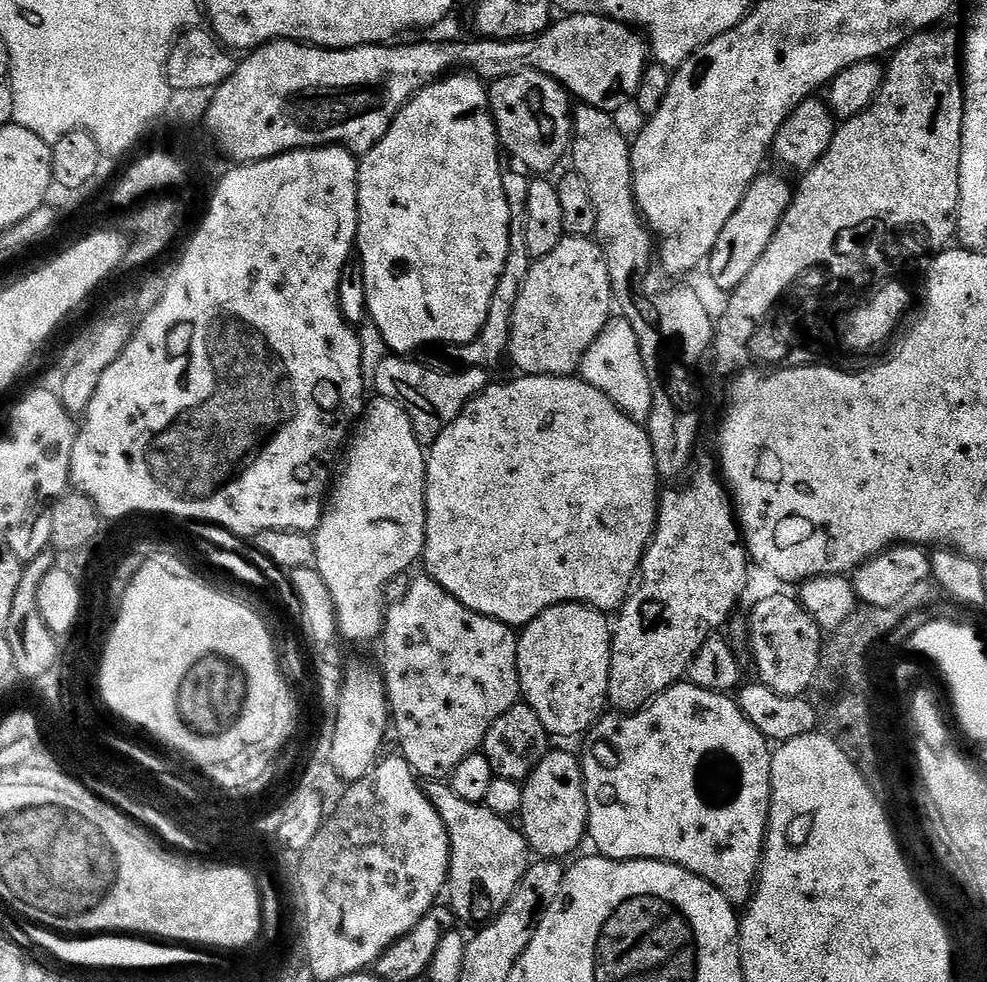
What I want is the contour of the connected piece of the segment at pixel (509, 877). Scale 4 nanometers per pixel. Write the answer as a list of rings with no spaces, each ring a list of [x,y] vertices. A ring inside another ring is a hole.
[[[430,780],[424,793],[434,802],[434,810],[442,818],[450,838],[450,870],[446,885],[452,913],[457,921],[483,925],[495,920],[520,889],[522,878],[530,863],[528,839],[511,819],[494,814],[490,809],[458,798],[451,783]]]

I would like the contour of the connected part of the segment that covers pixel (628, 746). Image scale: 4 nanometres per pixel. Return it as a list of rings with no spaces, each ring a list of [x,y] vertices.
[[[681,682],[666,689],[652,703],[638,712],[628,715],[601,715],[587,733],[588,745],[582,752],[584,769],[584,789],[588,803],[587,839],[599,855],[607,860],[664,860],[668,864],[677,864],[680,868],[690,870],[706,882],[710,882],[728,898],[733,906],[747,905],[754,892],[754,885],[760,875],[760,862],[764,858],[764,841],[768,834],[768,815],[772,805],[772,753],[768,741],[755,726],[742,714],[739,703],[731,695],[723,692],[702,690],[691,682]]]

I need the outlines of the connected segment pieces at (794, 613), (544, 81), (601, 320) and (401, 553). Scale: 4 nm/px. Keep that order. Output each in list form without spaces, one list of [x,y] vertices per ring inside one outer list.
[[[795,595],[762,597],[752,608],[752,625],[747,625],[746,632],[749,637],[752,635],[752,660],[756,663],[757,674],[760,675],[757,676],[759,683],[783,696],[804,696],[811,689],[816,680],[826,636]]]
[[[523,72],[510,78],[493,80],[488,88],[488,104],[492,107],[493,118],[496,119],[496,130],[503,151],[507,155],[509,152],[518,163],[525,164],[520,166],[529,173],[548,174],[551,168],[559,166],[563,156],[565,159],[569,155],[574,135],[574,104],[568,92],[554,78],[541,72]]]
[[[565,236],[562,242],[558,242],[558,246],[554,246],[554,250],[550,250],[550,254],[546,254],[541,260],[533,260],[530,274],[526,274],[526,282],[518,294],[518,302],[514,306],[514,314],[512,315],[512,333],[508,343],[508,356],[510,360],[516,363],[517,373],[525,376],[573,375],[579,369],[586,350],[590,350],[594,338],[598,338],[598,334],[602,334],[602,330],[607,326],[608,321],[613,319],[613,316],[614,297],[612,295],[612,283],[610,282],[610,270],[606,266],[606,258],[602,254],[599,244],[596,243],[595,239],[587,236]]]
[[[379,394],[373,397],[365,403],[355,425],[354,435],[343,457],[344,469],[341,472],[339,469],[331,485],[324,513],[314,533],[314,567],[322,574],[326,586],[330,586],[340,623],[339,635],[343,639],[345,636],[352,644],[368,644],[371,640],[381,639],[386,615],[384,592],[386,596],[393,578],[408,572],[411,564],[423,557],[426,542],[424,489],[428,486],[428,461],[425,445],[418,442],[414,426],[398,402],[390,402],[390,398]]]

